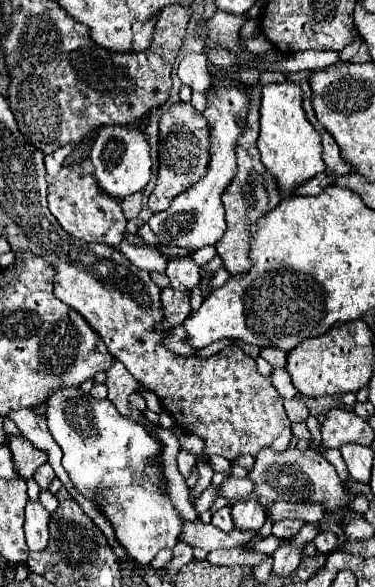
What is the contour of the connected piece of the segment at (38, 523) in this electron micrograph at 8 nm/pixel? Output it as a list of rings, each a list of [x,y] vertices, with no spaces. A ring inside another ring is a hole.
[[[28,501],[26,505],[26,523],[24,523],[24,531],[26,531],[26,543],[30,547],[30,551],[42,551],[48,545],[48,521],[50,521],[50,513],[40,505],[40,501]]]

